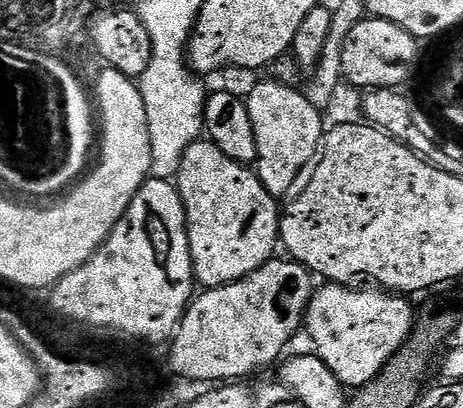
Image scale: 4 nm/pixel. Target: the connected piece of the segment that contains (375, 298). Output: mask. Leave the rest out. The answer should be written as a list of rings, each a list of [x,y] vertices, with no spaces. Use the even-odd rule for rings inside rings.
[[[331,282],[325,283],[322,286],[317,287],[312,296],[312,300],[309,302],[308,311],[306,315],[306,330],[308,328],[308,336],[310,339],[316,343],[316,348],[314,348],[315,355],[319,356],[320,360],[324,365],[326,365],[329,370],[331,370],[334,375],[340,380],[341,385],[345,389],[355,390],[357,388],[364,387],[365,384],[371,382],[375,376],[384,368],[384,363],[390,359],[392,355],[394,355],[397,350],[400,349],[402,345],[404,345],[405,340],[408,338],[409,332],[412,331],[412,325],[414,323],[414,311],[412,312],[412,308],[407,304],[405,297],[400,294],[393,294],[387,290],[381,290],[376,286],[364,286],[368,288],[356,288],[360,286],[349,286],[347,284],[334,284]]]

